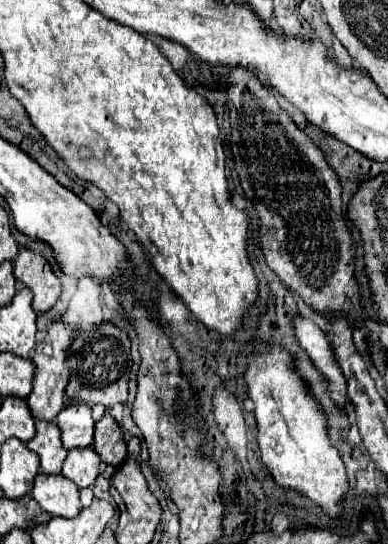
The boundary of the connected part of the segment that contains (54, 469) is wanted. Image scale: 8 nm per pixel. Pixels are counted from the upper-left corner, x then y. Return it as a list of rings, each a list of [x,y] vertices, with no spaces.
[[[38,420],[36,436],[28,442],[28,448],[40,456],[40,468],[48,474],[60,474],[62,462],[66,458],[66,450],[60,444],[60,430],[54,422]]]

